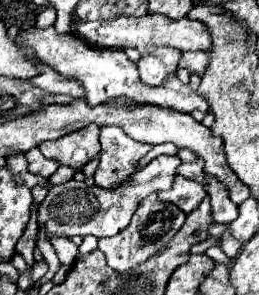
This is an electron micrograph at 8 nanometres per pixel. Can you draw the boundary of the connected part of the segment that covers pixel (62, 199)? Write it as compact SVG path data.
M158 156L154 158L146 168L138 170L132 176L132 182L120 186L120 190L104 190L98 186L86 186L84 182L70 180L60 186L52 186L44 198L44 202L38 206L38 230L44 230L46 238L60 236L60 238L72 238L72 236L114 236L120 230L124 230L140 202L140 198L152 194L170 190L176 168L180 166L178 156Z

